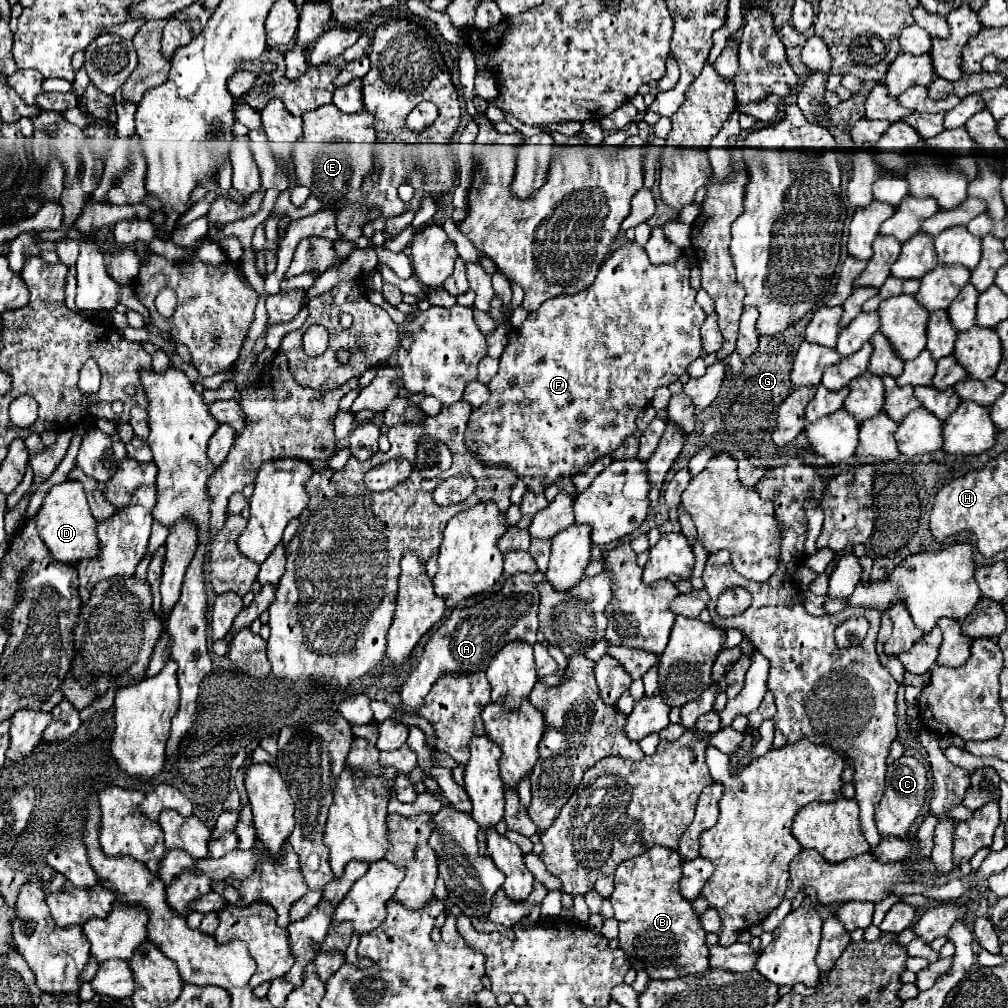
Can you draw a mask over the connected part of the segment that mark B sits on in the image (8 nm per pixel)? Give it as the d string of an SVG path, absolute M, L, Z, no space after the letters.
M654 846L652 850L622 862L614 874L610 902L620 924L618 948L630 960L630 968L644 970L650 980L670 980L708 970L706 932L692 902L680 894L682 858L676 850Z

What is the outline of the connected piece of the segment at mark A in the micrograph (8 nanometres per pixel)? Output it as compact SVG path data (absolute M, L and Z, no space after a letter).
M536 570L536 574L516 574L504 582L498 594L490 594L482 602L454 610L448 616L448 620L432 634L416 670L410 674L406 684L398 690L400 704L392 706L384 700L372 700L374 720L382 722L386 718L392 718L394 712L416 714L426 694L430 692L430 686L438 678L446 674L466 676L466 674L486 670L488 662L504 648L506 642L524 640L528 644L534 644L536 632L538 632L538 604L540 604L536 584L542 580L544 580L544 572L540 570Z

